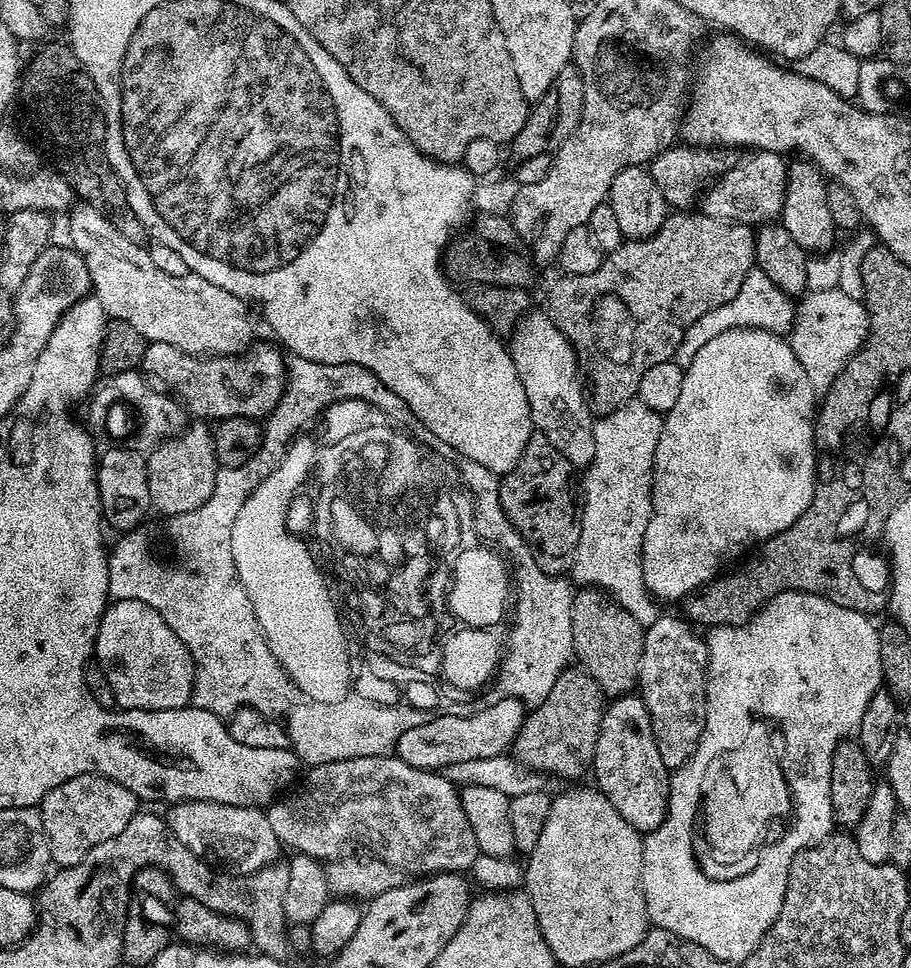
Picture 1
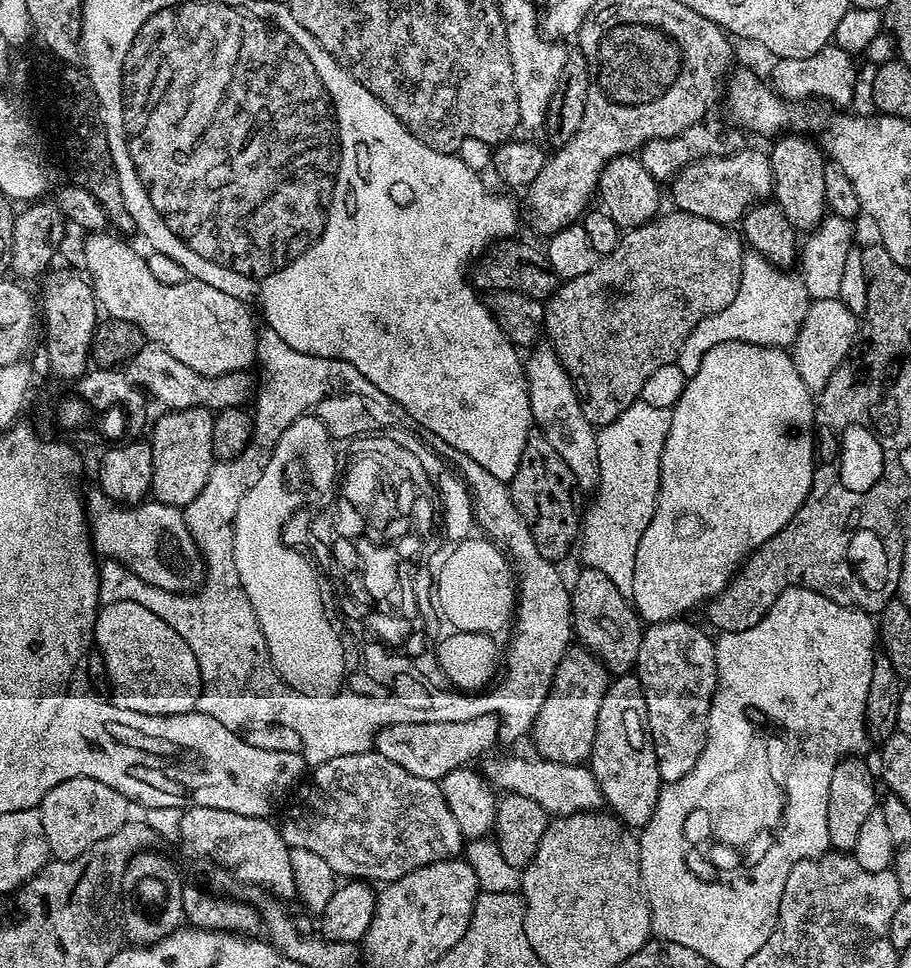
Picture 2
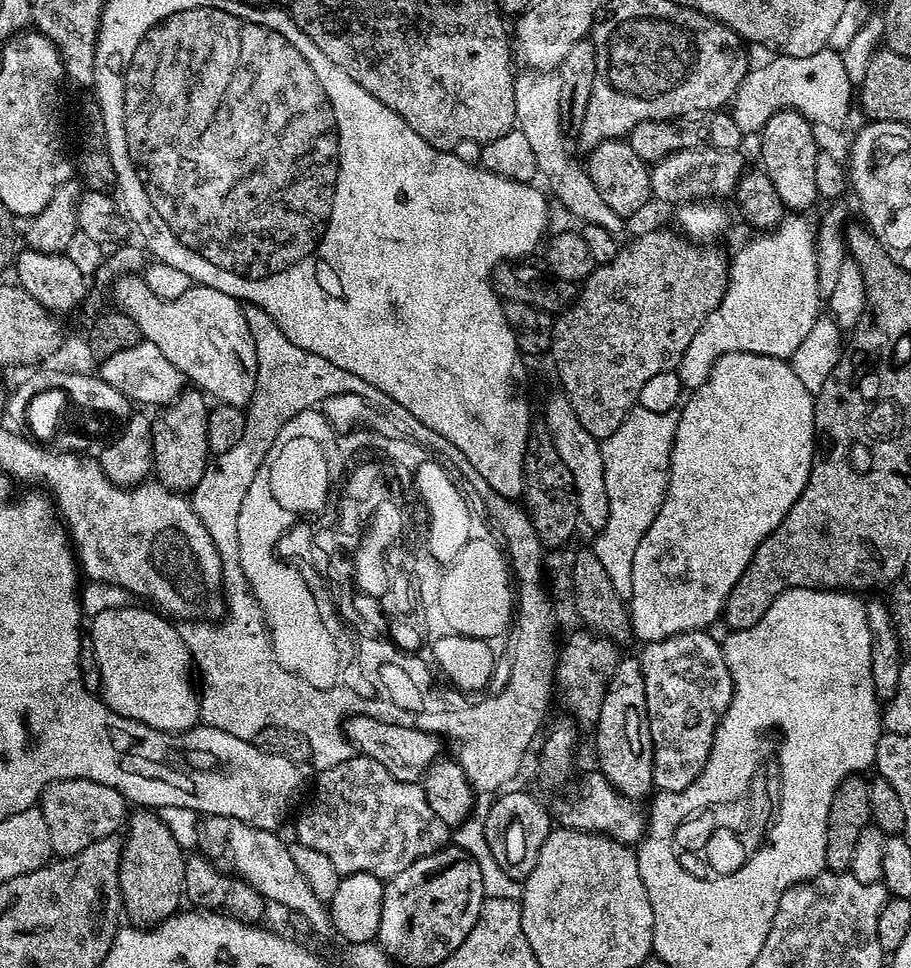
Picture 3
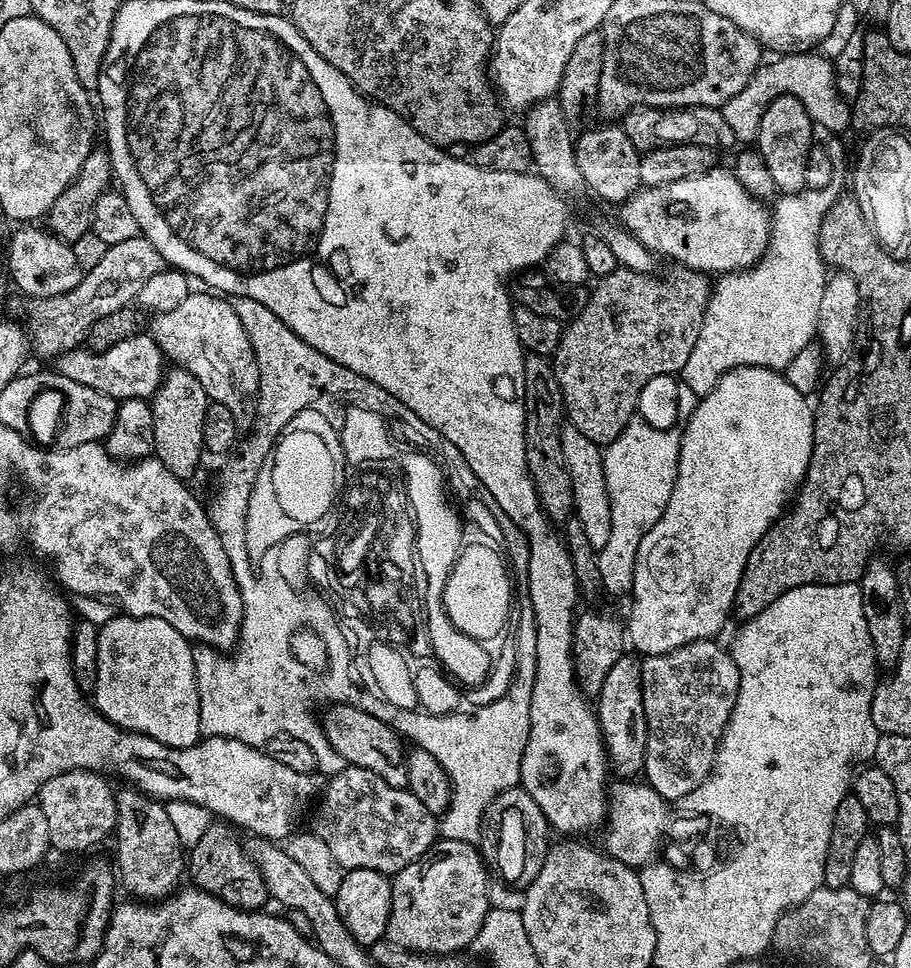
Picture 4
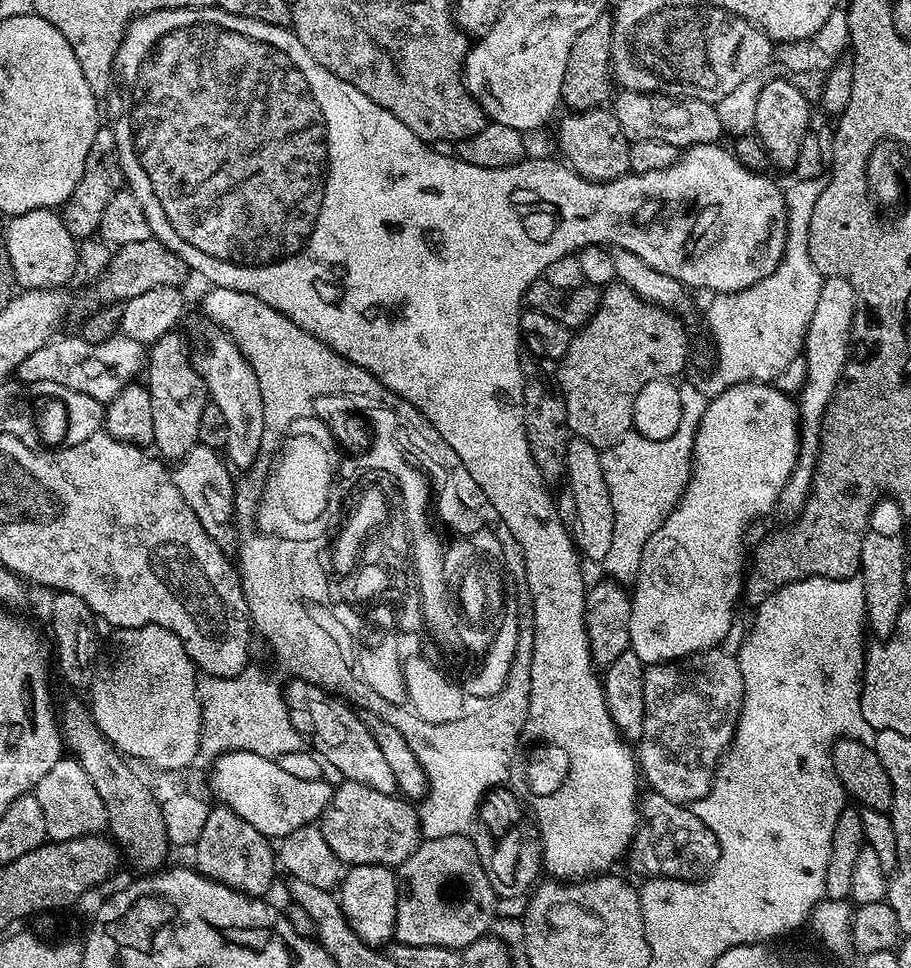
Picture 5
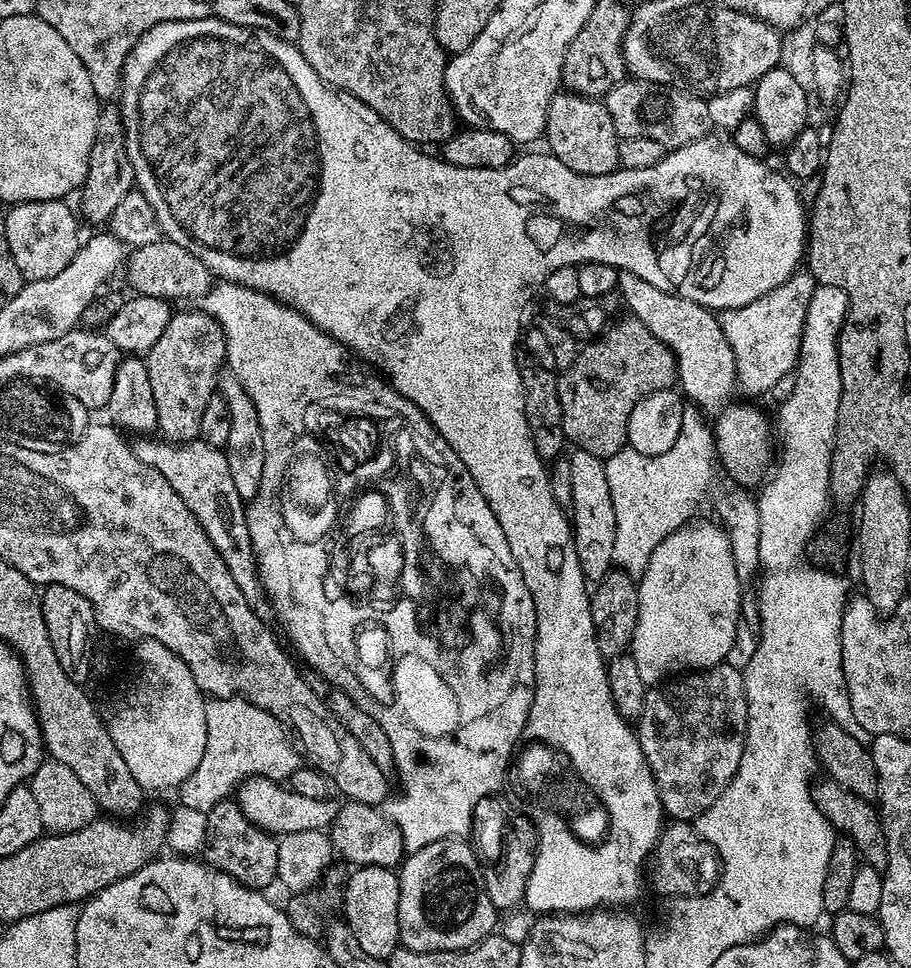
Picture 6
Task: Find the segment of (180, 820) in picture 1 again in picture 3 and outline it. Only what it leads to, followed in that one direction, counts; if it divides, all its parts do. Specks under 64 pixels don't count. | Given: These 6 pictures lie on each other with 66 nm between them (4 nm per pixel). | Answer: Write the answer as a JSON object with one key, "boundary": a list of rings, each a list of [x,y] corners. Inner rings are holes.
{"boundary":[[[204,816],[200,824],[200,848],[208,858],[217,865],[227,866],[242,880],[247,880],[258,894],[262,894],[269,905],[281,904],[288,912],[302,911],[312,927],[312,932],[320,936],[332,936],[332,915],[328,912],[328,904],[314,894],[310,882],[302,878],[302,870],[292,857],[292,849],[279,840],[276,832],[267,832],[261,828],[250,826],[246,822],[238,822],[238,818],[225,816]]]}

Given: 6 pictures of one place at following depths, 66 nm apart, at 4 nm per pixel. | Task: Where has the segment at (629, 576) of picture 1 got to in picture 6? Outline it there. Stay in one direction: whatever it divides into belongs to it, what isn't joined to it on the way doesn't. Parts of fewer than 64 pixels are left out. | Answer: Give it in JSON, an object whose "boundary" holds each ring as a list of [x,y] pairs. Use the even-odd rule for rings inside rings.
{"boundary":[[[685,407],[682,414],[682,430],[678,430],[678,438],[674,438],[674,446],[670,446],[666,454],[647,456],[626,446],[618,454],[604,460],[606,483],[610,485],[610,498],[614,502],[616,523],[612,563],[619,571],[630,574],[633,578],[639,578],[646,566],[650,566],[650,554],[654,554],[654,546],[661,544],[666,537],[674,534],[674,530],[689,523],[699,513],[696,511],[703,506],[704,499],[716,480],[718,468],[714,463],[714,432],[709,425],[707,428],[703,418],[705,419],[700,408]]]}

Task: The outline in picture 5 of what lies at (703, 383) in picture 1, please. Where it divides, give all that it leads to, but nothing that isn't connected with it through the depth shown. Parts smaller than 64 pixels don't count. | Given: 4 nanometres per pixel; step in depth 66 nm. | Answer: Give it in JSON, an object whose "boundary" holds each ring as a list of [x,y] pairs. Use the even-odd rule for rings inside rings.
{"boundary":[[[771,383],[766,384],[736,384],[717,396],[711,397],[702,414],[702,422],[696,431],[696,441],[692,451],[692,478],[689,480],[682,498],[676,503],[676,508],[654,530],[650,542],[642,550],[642,566],[631,589],[632,613],[630,614],[630,648],[641,659],[645,666],[666,664],[674,660],[683,660],[685,656],[694,656],[711,651],[712,648],[720,648],[723,640],[727,638],[728,631],[732,628],[732,611],[736,608],[736,599],[742,596],[742,585],[746,575],[746,560],[744,564],[744,527],[751,522],[755,516],[764,516],[773,507],[779,505],[780,495],[794,470],[800,455],[801,444],[801,421],[797,411],[797,401],[789,393],[778,390]]]}

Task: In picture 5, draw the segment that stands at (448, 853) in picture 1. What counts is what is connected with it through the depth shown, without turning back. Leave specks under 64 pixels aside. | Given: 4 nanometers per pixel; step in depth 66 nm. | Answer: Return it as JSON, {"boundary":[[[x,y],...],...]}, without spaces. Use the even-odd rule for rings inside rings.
{"boundary":[[[344,780],[335,785],[332,801],[318,821],[318,827],[330,842],[330,850],[345,865],[387,864],[399,866],[422,843],[420,817],[407,799],[391,792],[379,792],[365,784]]]}

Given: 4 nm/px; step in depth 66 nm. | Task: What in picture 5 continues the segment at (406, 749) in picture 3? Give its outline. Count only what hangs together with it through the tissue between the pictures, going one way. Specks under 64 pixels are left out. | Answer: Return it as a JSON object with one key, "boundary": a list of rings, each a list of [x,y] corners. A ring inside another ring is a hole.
{"boundary":[[[299,678],[291,682],[293,684],[286,688],[289,713],[301,725],[309,724],[312,727],[312,740],[317,748],[315,751],[322,757],[323,763],[329,769],[337,768],[344,780],[365,784],[379,792],[395,793],[394,770],[390,770],[390,762],[386,762],[378,742],[364,725],[363,719],[343,699],[329,694],[323,687]]]}

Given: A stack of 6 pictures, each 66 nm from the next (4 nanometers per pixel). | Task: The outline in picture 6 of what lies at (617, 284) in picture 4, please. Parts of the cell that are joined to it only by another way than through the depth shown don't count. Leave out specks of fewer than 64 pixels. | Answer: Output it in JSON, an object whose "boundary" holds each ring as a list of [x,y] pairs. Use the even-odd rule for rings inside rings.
{"boundary":[[[617,319],[603,336],[585,343],[577,351],[574,362],[558,376],[558,398],[562,406],[560,427],[564,429],[565,441],[601,458],[618,454],[626,447],[630,410],[634,410],[634,406],[638,406],[642,398],[663,388],[672,388],[677,383],[675,354],[640,320],[627,319]]]}

